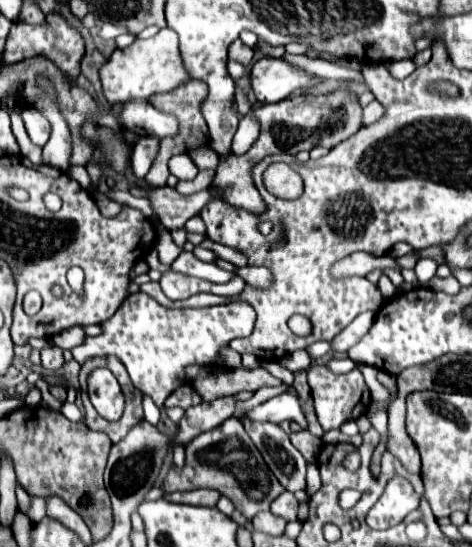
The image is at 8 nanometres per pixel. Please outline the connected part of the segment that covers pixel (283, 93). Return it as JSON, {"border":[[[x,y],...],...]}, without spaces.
{"border":[[[264,57],[250,69],[250,87],[260,103],[276,103],[296,91],[296,87],[312,85],[314,77],[288,65],[284,59]]]}

